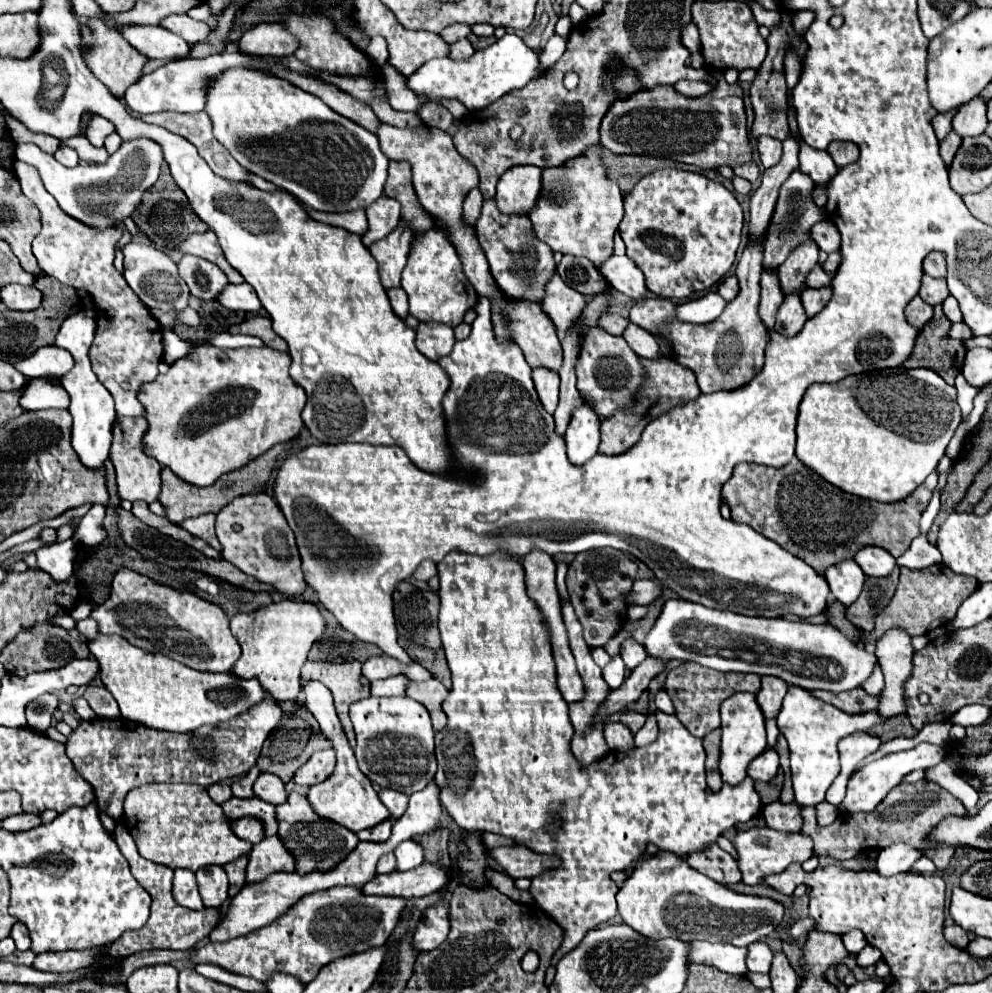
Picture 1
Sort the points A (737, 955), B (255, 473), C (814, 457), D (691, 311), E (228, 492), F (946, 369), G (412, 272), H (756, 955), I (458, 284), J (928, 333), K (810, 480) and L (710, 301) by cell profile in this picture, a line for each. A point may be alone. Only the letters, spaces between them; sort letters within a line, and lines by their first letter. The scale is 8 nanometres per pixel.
A
B E
C
D L
F J
G I
H
K

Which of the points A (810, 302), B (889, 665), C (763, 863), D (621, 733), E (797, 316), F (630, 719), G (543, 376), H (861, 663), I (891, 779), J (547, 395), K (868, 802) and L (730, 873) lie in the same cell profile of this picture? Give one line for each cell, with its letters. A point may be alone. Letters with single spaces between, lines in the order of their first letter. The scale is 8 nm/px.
A
B
C
D
E
F
G J
H
I K
L

